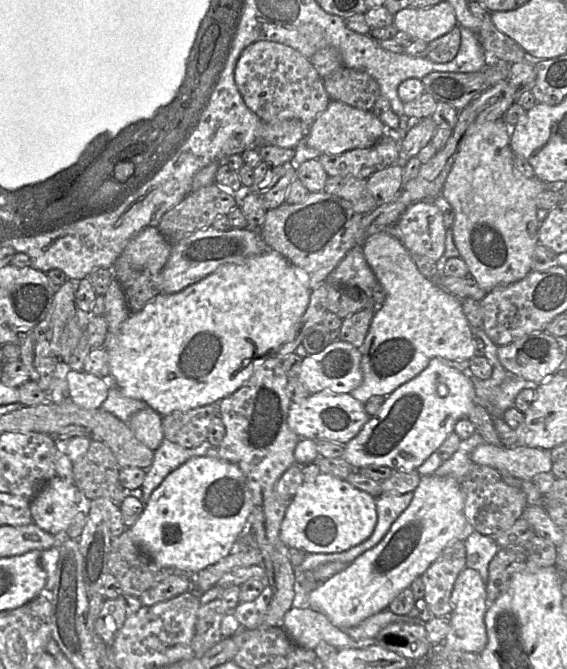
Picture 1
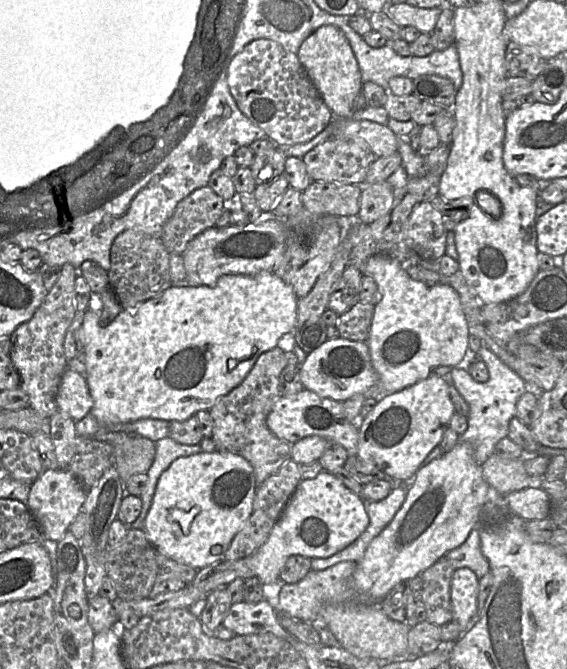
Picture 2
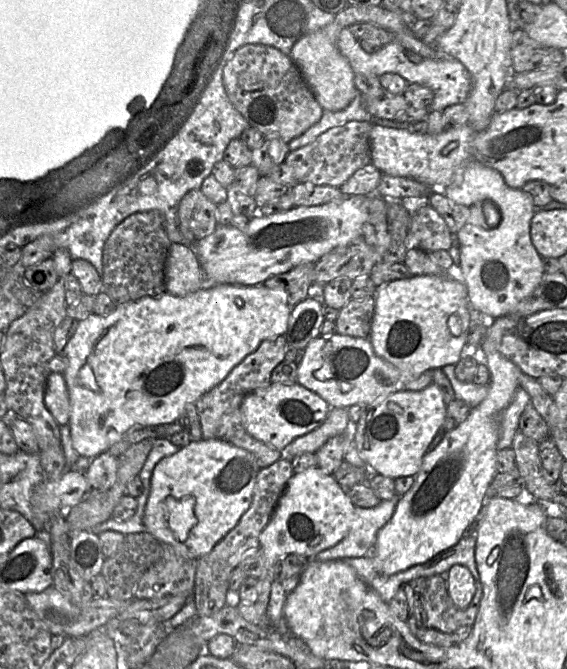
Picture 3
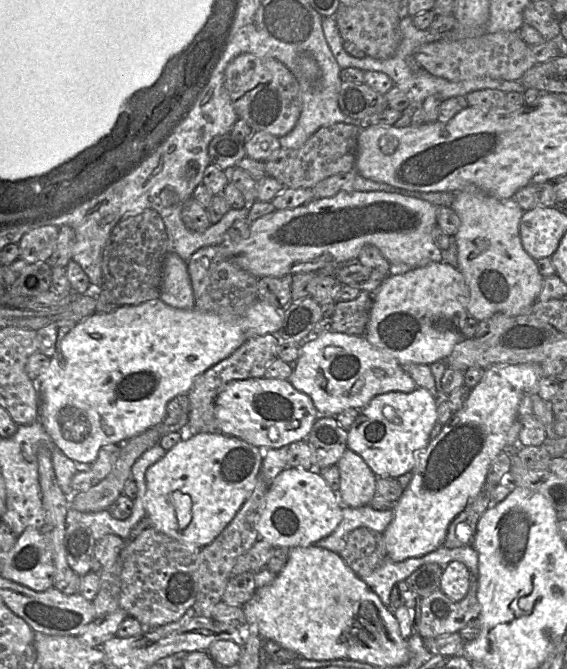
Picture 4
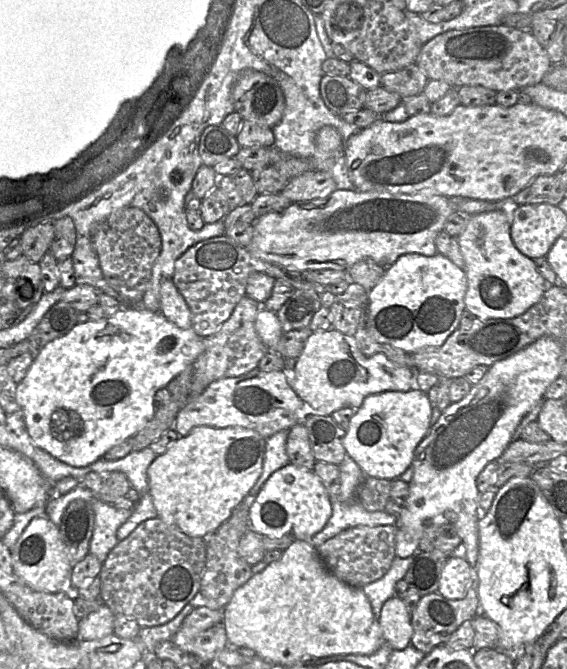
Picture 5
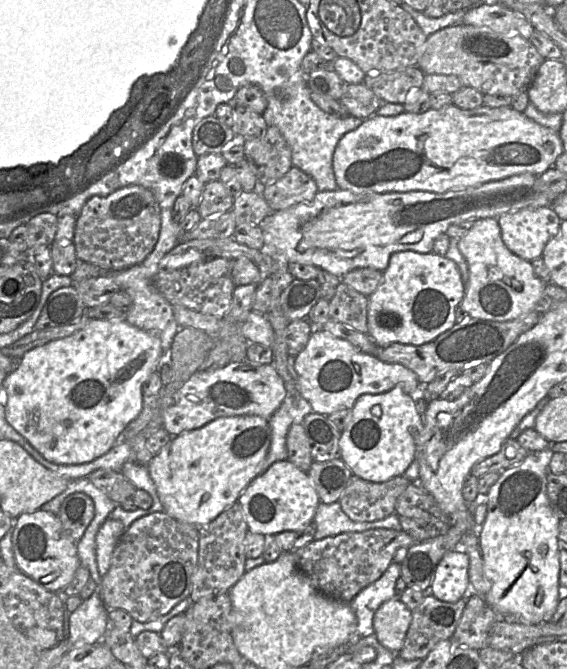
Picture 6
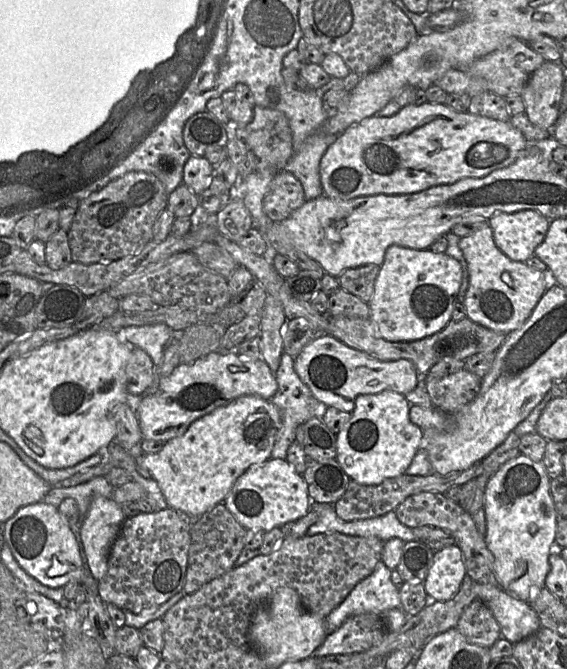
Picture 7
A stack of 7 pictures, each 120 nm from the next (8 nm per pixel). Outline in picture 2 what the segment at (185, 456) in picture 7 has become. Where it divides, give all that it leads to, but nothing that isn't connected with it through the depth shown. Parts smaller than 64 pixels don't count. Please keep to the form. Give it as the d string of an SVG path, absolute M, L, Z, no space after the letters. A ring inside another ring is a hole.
M216 450L180 457L159 477L144 533L163 555L196 570L203 569L224 559L234 536L252 513L257 488L252 465L238 454Z

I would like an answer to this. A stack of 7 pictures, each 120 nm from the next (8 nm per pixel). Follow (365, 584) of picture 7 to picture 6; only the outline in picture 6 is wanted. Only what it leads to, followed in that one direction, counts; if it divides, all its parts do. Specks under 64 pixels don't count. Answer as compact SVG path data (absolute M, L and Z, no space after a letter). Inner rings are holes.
M392 562L379 579L362 589L350 602L357 618L358 636L374 634L374 615L383 603L396 598L395 584L400 576L401 564Z

